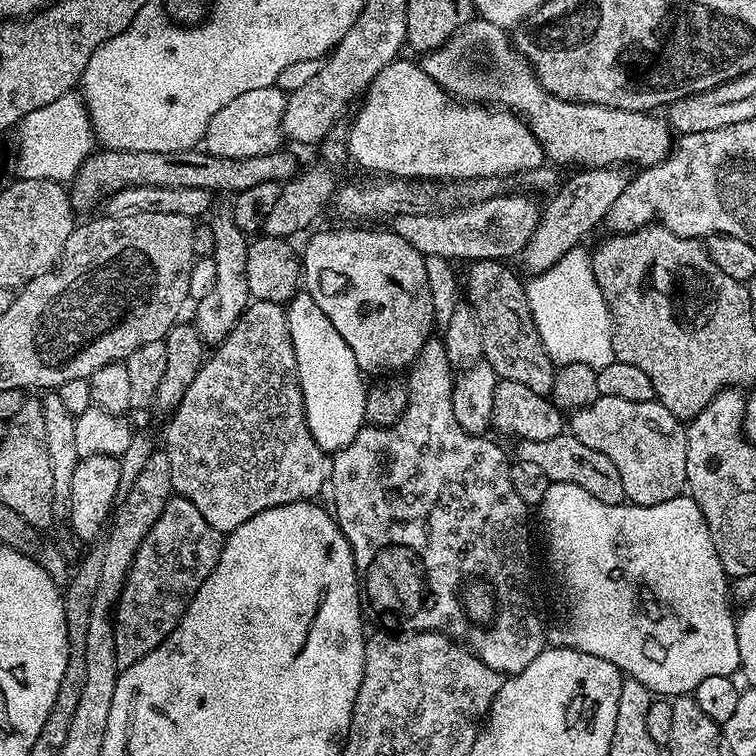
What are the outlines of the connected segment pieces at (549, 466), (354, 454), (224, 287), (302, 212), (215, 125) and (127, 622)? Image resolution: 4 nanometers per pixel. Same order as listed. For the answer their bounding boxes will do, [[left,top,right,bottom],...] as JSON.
[[514,434,625,503],[330,338,546,674],[194,210,250,346],[263,122,350,239],[202,87,287,158],[112,495,225,669]]

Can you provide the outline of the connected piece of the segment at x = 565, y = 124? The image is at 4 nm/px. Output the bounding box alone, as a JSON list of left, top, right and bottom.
[422,18,674,168]

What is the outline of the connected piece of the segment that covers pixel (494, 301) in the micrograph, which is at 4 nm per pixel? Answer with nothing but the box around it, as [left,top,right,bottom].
[462,260,556,396]

